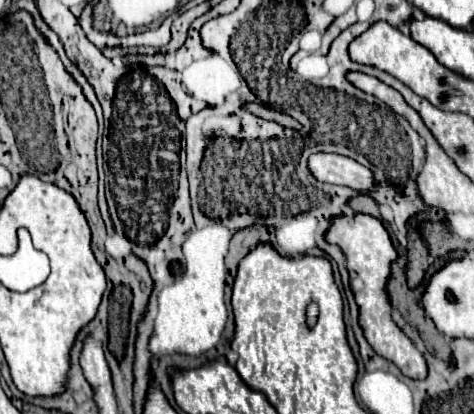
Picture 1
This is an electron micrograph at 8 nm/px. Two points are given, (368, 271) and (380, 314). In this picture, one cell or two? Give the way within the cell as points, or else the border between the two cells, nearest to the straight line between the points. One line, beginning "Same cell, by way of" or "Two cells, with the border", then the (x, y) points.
Same cell, by way of (377, 293)

